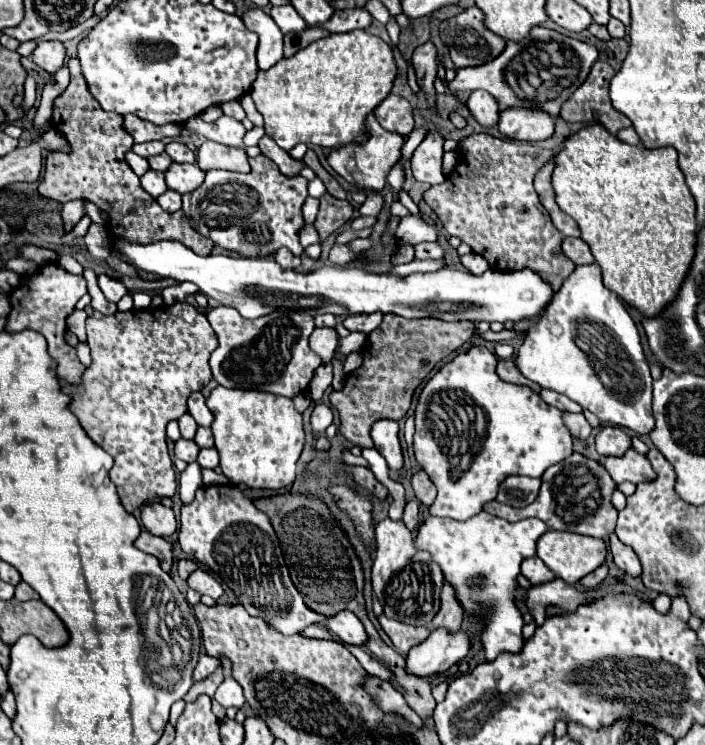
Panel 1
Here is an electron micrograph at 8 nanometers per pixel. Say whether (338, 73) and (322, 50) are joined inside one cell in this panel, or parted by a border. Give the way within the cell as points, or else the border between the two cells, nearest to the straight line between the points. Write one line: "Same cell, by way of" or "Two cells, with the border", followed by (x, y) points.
Same cell, by way of (325, 64)

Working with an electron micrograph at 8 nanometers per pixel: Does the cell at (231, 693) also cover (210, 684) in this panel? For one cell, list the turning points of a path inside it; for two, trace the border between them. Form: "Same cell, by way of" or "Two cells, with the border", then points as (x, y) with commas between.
Two cells, with the border (214, 698), (215, 691), (217, 691), (219, 685), (221, 685), (224, 679), (221, 666)

